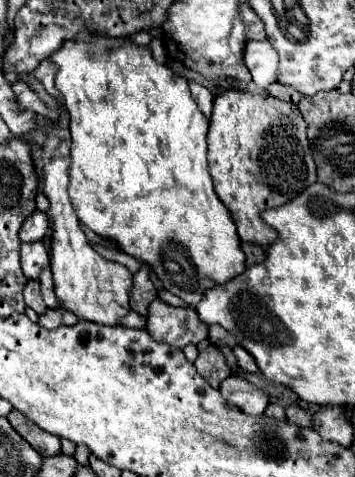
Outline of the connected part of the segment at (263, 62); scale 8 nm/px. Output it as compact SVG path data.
M252 41L244 47L244 63L252 73L252 81L266 89L270 83L276 83L276 69L278 69L278 53L268 41Z

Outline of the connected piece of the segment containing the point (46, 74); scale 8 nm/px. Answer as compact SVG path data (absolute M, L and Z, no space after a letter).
M44 59L44 61L38 65L38 69L32 71L32 77L36 77L36 79L44 85L44 89L48 91L48 95L56 97L58 105L64 105L62 97L56 93L56 87L54 87L54 75L56 75L56 65L52 65L50 59Z

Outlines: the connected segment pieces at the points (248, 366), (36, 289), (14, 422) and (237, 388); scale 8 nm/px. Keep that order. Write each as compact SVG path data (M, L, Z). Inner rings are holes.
M236 345L234 347L234 353L238 357L238 365L242 367L242 371L246 371L246 373L256 373L258 371L258 365L256 365L254 357L242 345Z
M28 281L26 287L24 287L24 301L26 301L26 307L34 309L38 315L42 315L46 311L46 305L42 301L42 295L40 295L40 283L38 281Z
M12 409L8 413L8 421L40 455L50 457L50 455L58 455L60 453L60 437L40 429L38 425L32 425L32 421L26 419L20 411Z
M238 375L226 377L220 383L218 391L226 401L230 401L232 405L236 405L240 411L248 415L262 415L268 405L268 397L258 387L254 387L252 383L248 383Z

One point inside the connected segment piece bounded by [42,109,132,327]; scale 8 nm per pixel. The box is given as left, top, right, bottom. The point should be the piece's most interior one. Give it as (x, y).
(94, 289)

